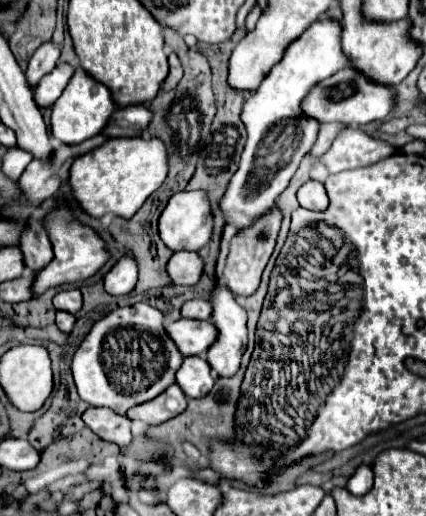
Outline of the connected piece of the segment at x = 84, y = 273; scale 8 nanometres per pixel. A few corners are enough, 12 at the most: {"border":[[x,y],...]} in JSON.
{"border":[[63,204],[47,232],[55,258],[35,296],[93,276],[109,258],[103,240]]}

